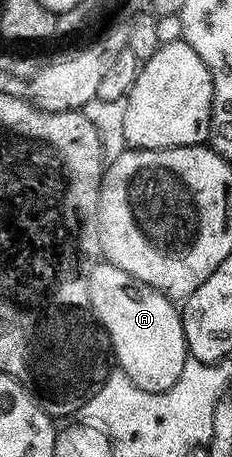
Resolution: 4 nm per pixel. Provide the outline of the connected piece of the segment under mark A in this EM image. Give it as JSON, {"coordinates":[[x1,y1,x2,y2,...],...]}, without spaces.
{"coordinates":[[105,260,95,264,90,276,90,309,94,311,99,326,102,327,108,339,109,349,118,357,117,365,139,388,152,393,163,394,170,390,180,380,180,376,187,373,188,351,184,340,182,315,179,307,166,295,156,288,136,280,124,268,116,268]]}

